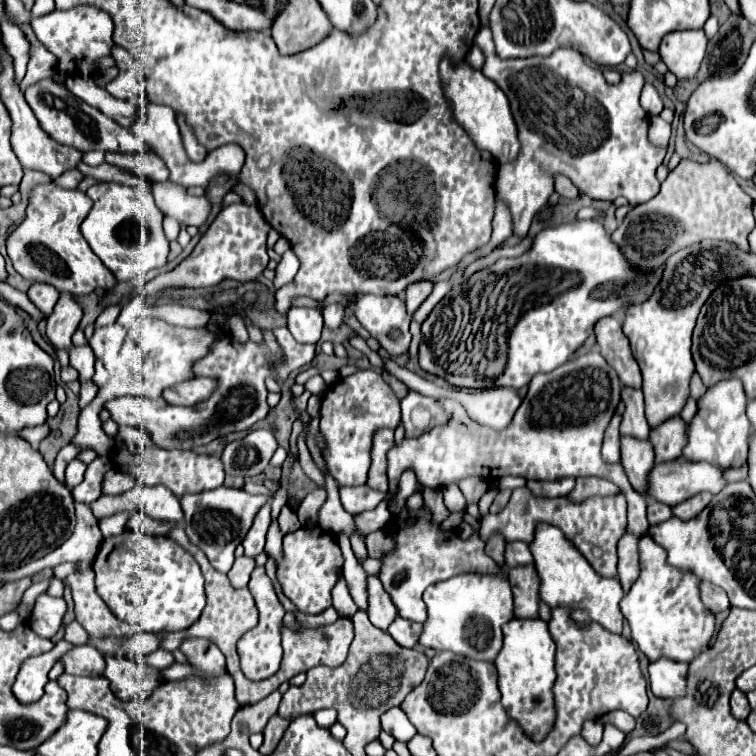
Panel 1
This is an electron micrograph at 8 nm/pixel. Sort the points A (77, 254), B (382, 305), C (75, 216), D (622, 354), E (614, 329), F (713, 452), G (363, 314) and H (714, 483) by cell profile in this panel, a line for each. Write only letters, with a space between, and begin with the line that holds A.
A C
B G
D E
F
H

